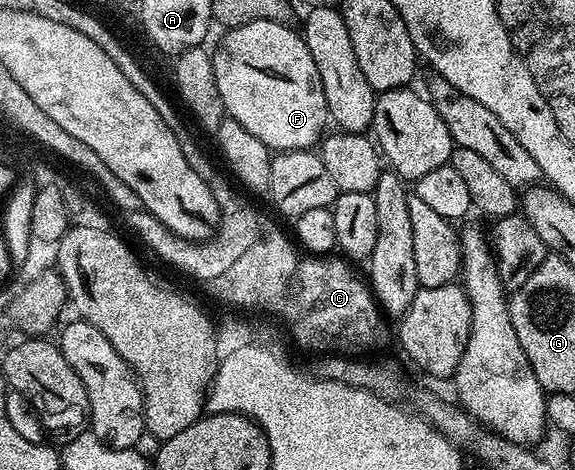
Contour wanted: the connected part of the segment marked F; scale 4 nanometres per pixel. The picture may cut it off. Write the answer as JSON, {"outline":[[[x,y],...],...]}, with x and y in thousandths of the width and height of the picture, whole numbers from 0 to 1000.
{"outline":[[[480,45],[402,57],[369,117],[376,189],[383,189],[395,247],[417,257],[438,291],[452,291],[477,326],[544,315],[570,264],[567,200],[550,130],[536,113],[530,81],[508,60]]]}

